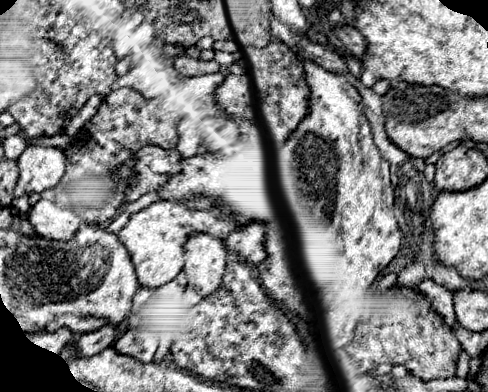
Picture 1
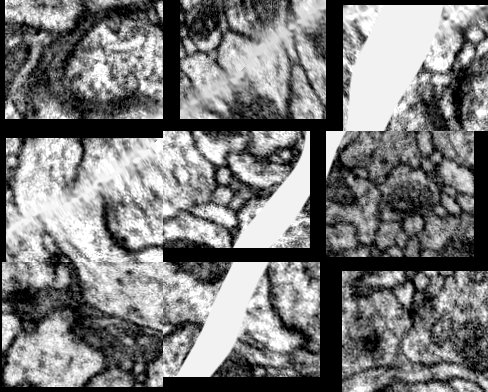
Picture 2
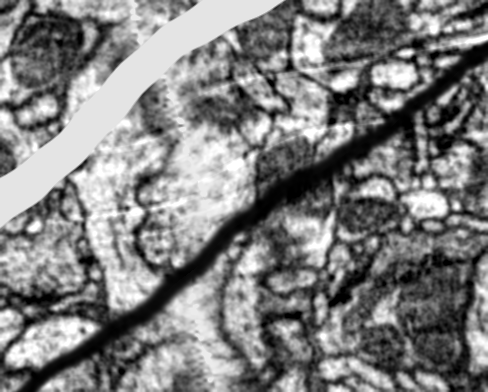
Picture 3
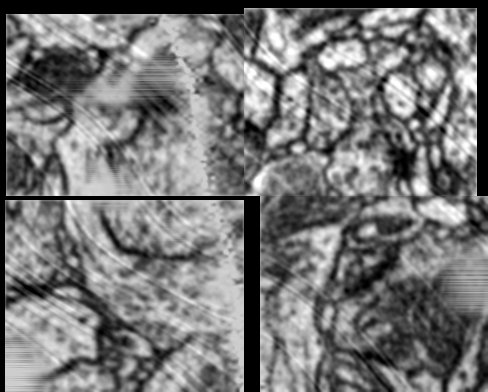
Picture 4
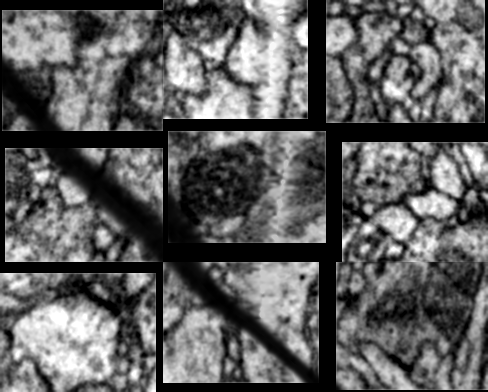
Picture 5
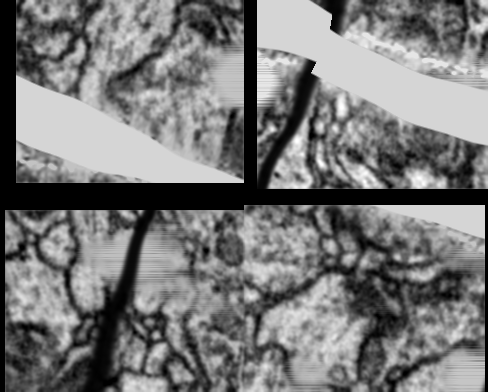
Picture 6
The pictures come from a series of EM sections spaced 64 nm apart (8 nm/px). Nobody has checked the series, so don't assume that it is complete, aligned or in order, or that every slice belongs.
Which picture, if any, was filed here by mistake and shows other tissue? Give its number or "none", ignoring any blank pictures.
none

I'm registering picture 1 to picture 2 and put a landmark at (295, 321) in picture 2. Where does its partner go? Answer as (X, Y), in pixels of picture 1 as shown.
(314, 94)

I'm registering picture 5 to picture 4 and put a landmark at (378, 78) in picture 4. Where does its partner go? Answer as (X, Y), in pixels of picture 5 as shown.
(376, 54)

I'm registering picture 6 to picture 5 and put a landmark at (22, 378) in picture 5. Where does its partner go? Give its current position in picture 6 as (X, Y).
(264, 371)

